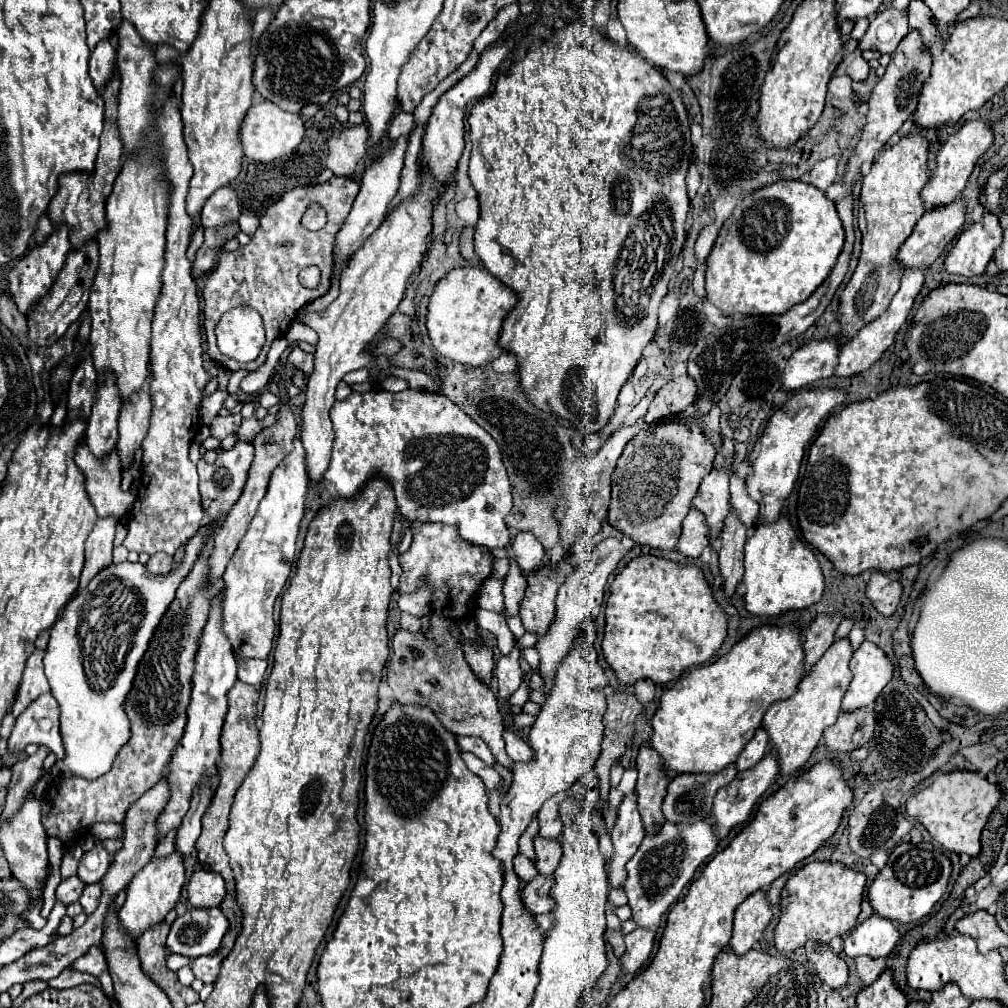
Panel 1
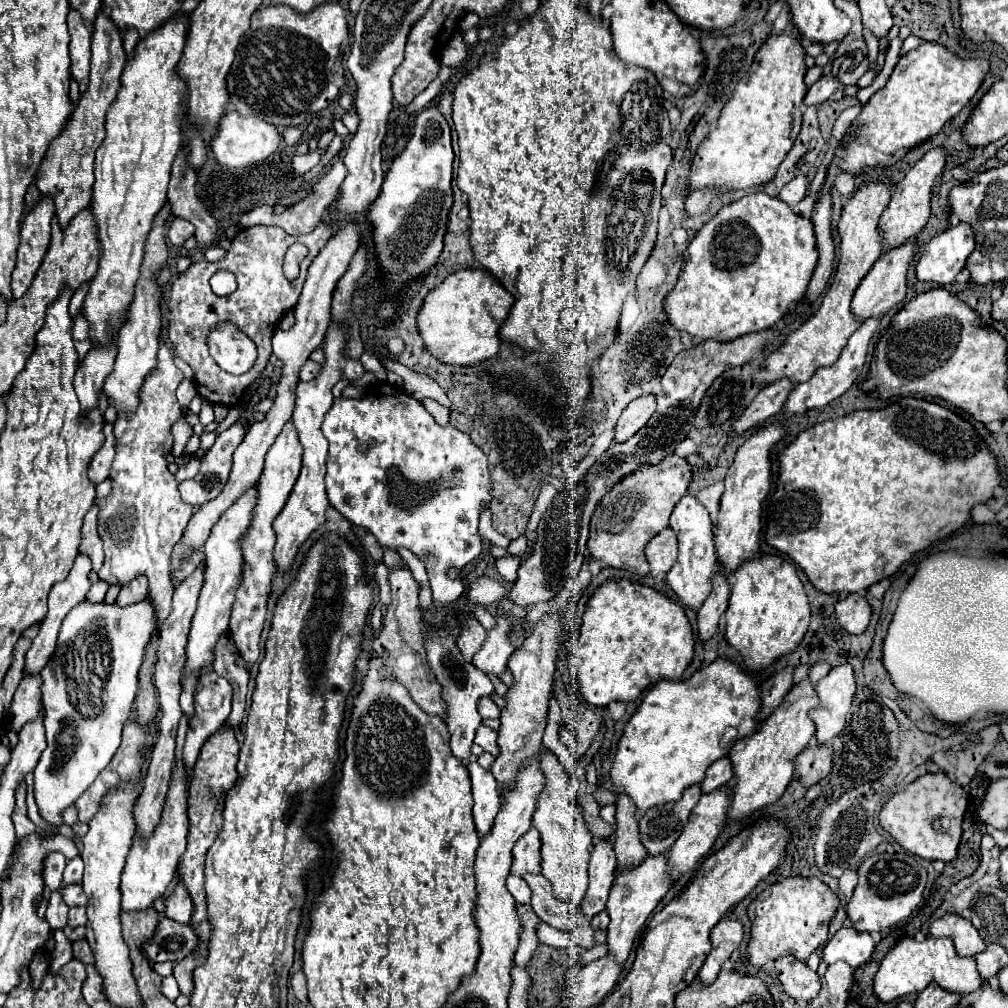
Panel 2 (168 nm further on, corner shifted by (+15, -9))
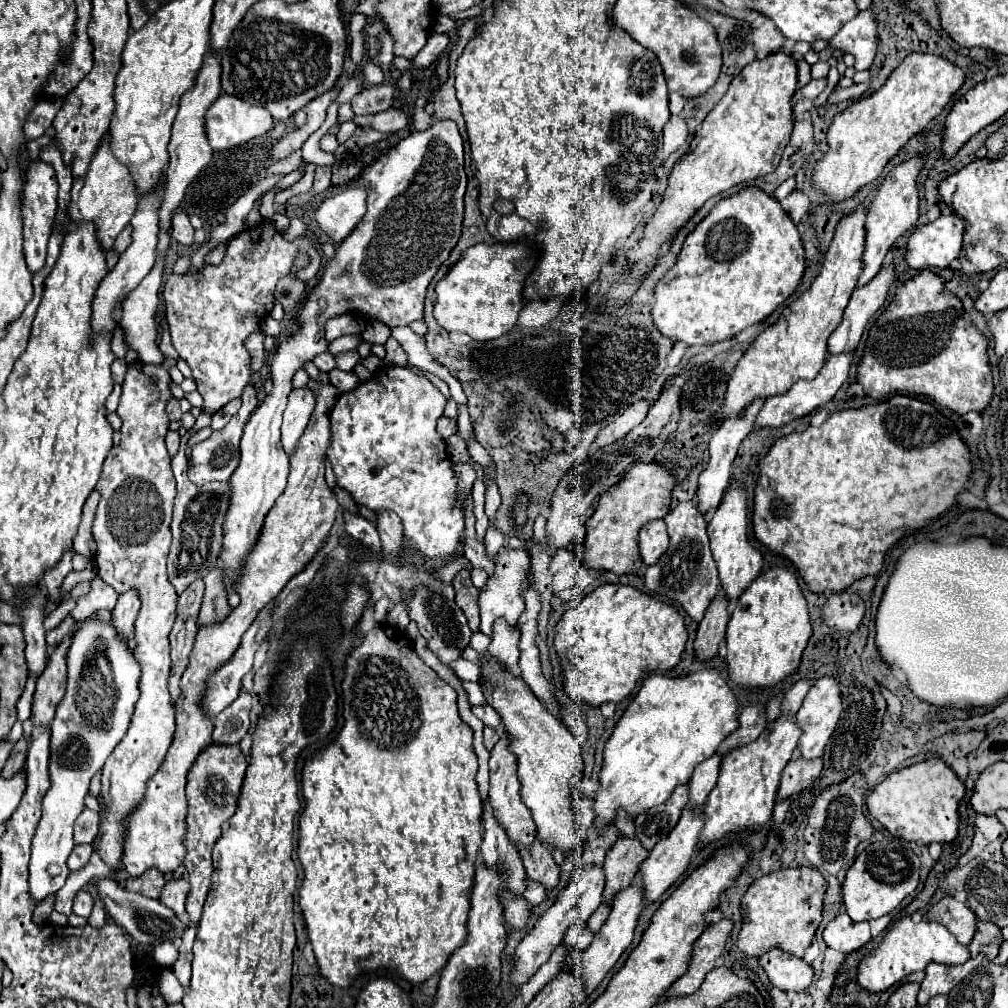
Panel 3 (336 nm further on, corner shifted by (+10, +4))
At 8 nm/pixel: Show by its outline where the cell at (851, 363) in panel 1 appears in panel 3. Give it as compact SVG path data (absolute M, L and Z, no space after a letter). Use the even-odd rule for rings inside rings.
M855 350L833 354L827 358L825 366L821 368L821 372L813 380L797 380L785 394L777 394L777 396L767 398L763 410L759 412L759 416L755 420L755 426L781 426L785 422L791 422L793 418L799 418L799 416L805 416L805 414L817 410L819 406L829 402L835 396L835 392L843 386L843 382L847 380L849 368L853 364L853 356L855 356Z

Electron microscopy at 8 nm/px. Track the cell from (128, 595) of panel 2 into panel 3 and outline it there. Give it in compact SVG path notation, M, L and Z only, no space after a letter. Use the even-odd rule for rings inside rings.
M127 590L125 594L119 596L117 606L111 610L113 624L125 642L129 642L129 638L133 636L133 624L135 624L139 608L141 608L141 600L137 590Z

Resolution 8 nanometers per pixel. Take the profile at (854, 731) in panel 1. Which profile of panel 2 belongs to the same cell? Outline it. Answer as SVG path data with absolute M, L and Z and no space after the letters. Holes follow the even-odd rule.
M808 747L796 757L796 775L802 787L812 787L826 779L832 769L832 749L830 747Z

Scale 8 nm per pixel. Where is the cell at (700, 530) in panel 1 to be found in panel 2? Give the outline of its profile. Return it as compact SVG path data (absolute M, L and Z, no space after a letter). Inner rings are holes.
M670 527L660 531L656 537L648 541L644 553L650 563L650 575L652 577L666 575L678 557L678 539L674 531Z

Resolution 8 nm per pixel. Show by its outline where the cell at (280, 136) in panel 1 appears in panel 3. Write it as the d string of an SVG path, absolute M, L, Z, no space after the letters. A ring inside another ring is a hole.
M221 94L217 98L217 102L205 114L205 130L207 130L207 138L209 138L209 144L213 146L213 150L229 150L243 142L261 138L267 132L271 132L273 126L275 126L273 116L263 106L253 106L245 100L239 100L229 94Z

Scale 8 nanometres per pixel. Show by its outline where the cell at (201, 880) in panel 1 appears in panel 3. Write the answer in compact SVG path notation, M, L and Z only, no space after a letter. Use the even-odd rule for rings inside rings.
M185 878L171 880L165 884L165 888L161 892L161 902L165 906L169 906L171 910L175 910L175 914L179 918L187 918L187 910L185 910L187 894L189 894L189 882Z

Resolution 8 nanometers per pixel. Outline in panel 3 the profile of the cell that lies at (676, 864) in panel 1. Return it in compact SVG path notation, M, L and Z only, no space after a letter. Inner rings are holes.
M635 880L629 888L625 888L625 890L621 890L621 892L615 894L613 906L611 906L611 914L605 920L603 928L595 934L595 940L591 942L591 946L587 950L583 950L583 952L575 952L569 958L569 964L573 964L573 962L579 962L581 964L581 970L577 968L575 974L579 978L585 978L585 986L587 986L589 992L593 992L599 986L599 982L607 976L607 972L615 966L615 962L619 960L619 956L631 944L633 930L637 926L637 918L639 918L639 914L641 914L643 908L645 908L645 890L639 884L639 880Z

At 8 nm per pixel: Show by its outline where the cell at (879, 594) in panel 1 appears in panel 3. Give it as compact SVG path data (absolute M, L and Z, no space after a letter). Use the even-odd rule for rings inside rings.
M851 588L831 594L823 608L825 622L835 630L857 630L863 616L865 604Z

